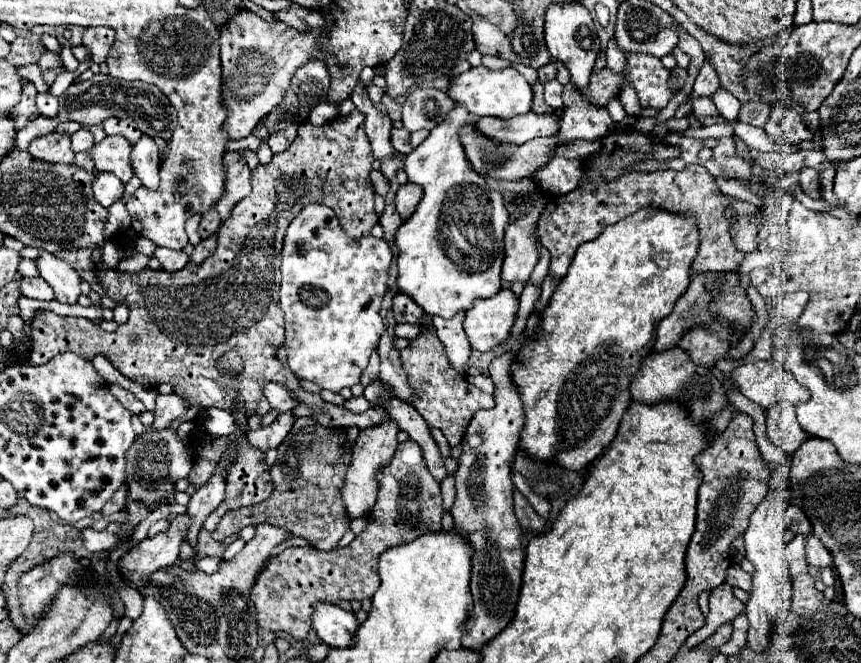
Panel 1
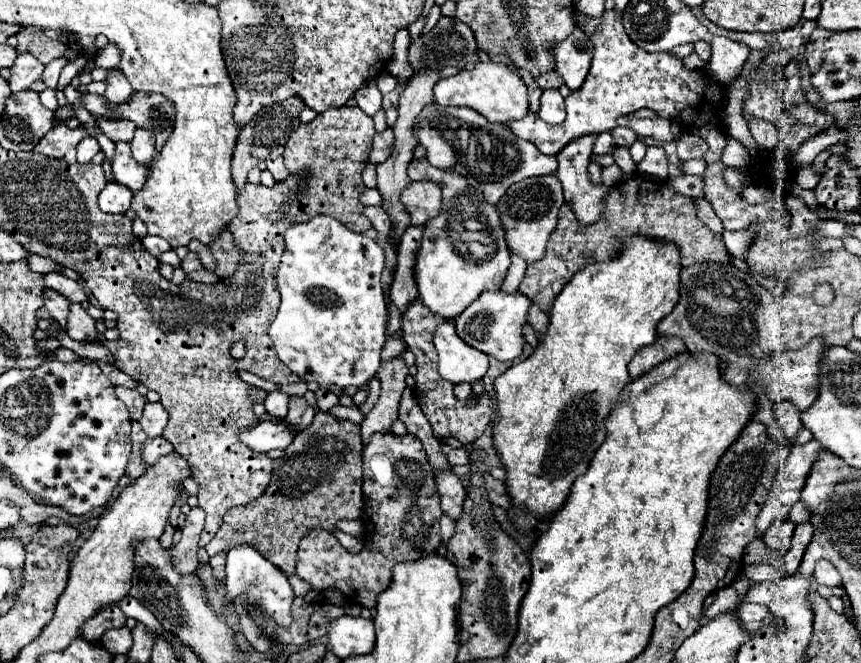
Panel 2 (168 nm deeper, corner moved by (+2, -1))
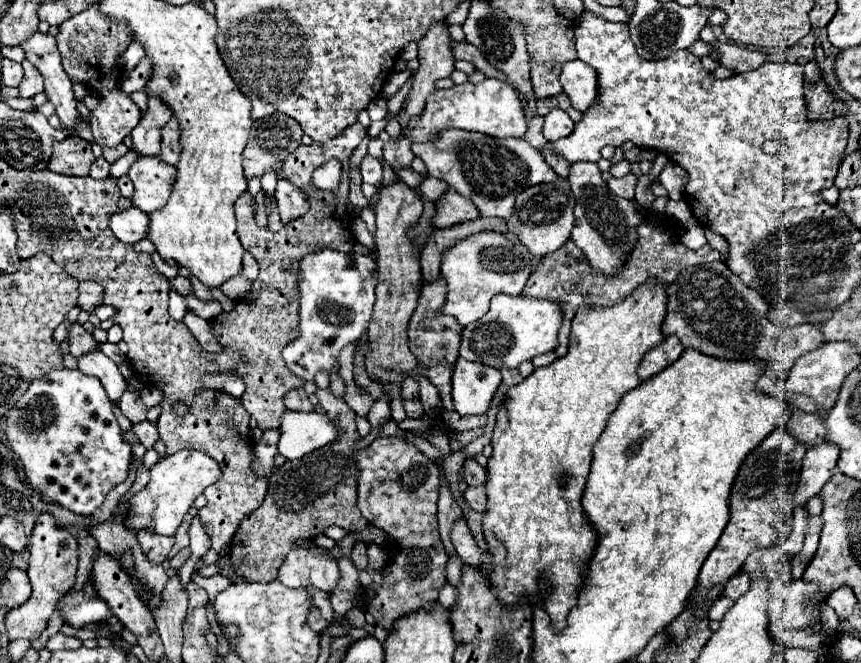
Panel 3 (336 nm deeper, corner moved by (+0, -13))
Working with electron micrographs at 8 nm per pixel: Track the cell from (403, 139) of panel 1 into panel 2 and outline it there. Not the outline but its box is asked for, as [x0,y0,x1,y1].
[367,128,393,164]

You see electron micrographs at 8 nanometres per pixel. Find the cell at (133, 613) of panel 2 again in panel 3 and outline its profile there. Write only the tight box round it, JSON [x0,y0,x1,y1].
[57,592,111,628]

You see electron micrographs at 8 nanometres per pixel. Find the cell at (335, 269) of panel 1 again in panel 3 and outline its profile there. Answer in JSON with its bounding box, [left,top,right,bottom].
[281,248,377,382]

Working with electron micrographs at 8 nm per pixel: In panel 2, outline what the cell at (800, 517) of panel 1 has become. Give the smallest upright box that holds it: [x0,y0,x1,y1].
[789,502,809,524]

